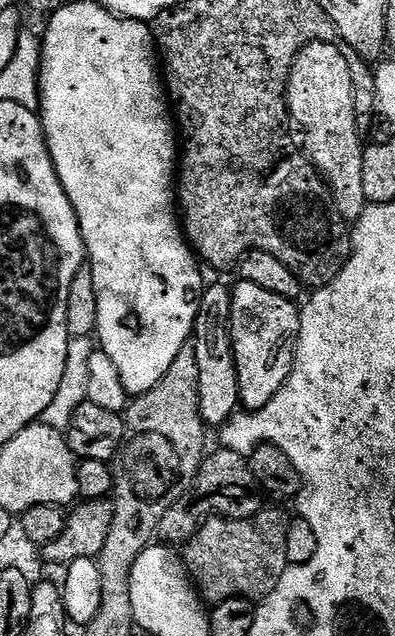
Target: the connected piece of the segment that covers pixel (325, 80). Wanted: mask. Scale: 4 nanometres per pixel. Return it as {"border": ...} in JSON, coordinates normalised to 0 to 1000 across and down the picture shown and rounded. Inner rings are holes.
{"border":[[[790,66],[759,79],[734,112],[734,126],[724,131],[729,182],[775,206],[782,250],[815,272],[851,316],[856,338],[878,349],[911,344],[932,325],[916,272],[922,220],[906,215],[896,149],[901,140],[891,129],[891,110],[881,97],[871,97],[871,85],[856,69]]]}

